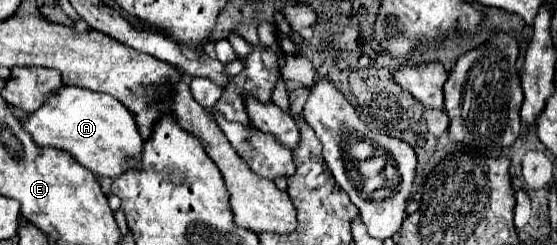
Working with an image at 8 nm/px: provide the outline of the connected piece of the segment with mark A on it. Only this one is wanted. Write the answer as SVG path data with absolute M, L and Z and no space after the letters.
M63 86L43 108L33 112L25 122L25 130L41 148L57 148L75 156L97 176L117 178L127 170L127 162L139 162L143 156L143 138L131 112L115 98L85 88Z

